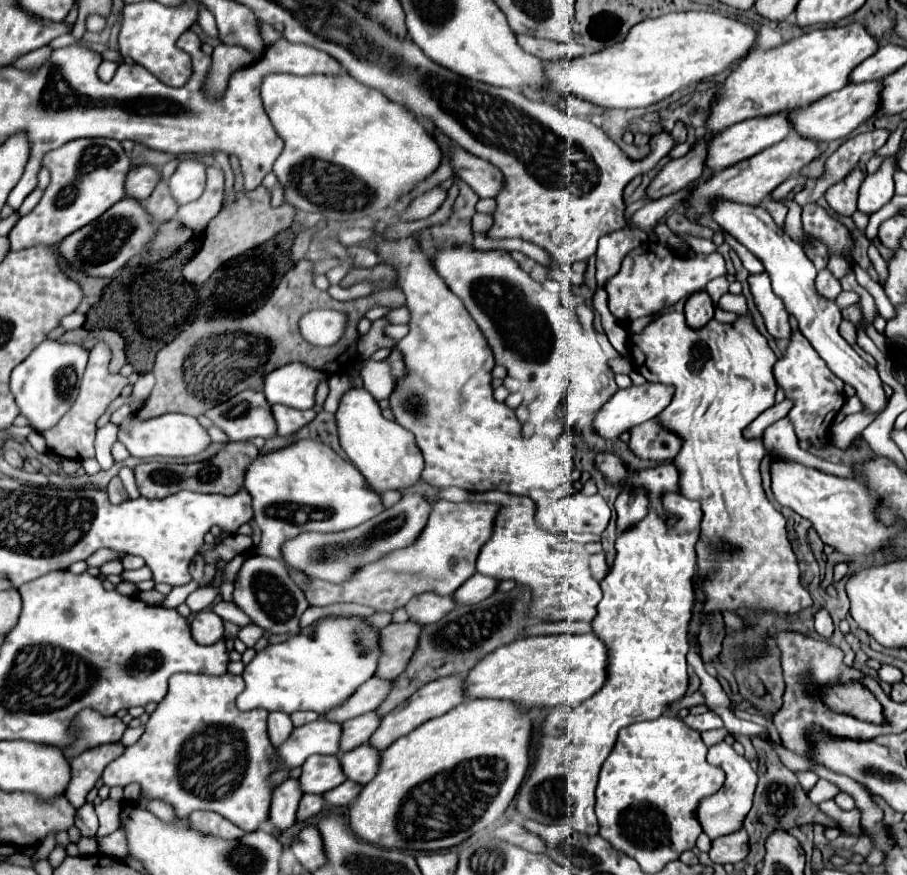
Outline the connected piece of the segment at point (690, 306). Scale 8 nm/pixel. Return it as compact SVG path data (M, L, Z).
M706 291L692 293L686 301L684 315L686 315L686 323L690 327L694 327L694 329L704 327L714 317L714 303L712 303L710 295Z

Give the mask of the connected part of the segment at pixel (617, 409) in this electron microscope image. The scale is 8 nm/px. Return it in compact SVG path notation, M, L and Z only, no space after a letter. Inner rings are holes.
M644 383L640 387L632 385L626 389L618 389L614 393L614 397L596 413L594 427L600 435L614 439L620 433L624 433L626 429L632 429L632 427L656 417L658 413L662 413L662 409L666 409L666 405L670 405L672 395L674 395L674 389L670 389L670 385L662 385L662 383Z

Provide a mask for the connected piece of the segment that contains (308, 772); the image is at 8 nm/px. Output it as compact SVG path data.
M314 755L304 761L298 777L302 793L322 795L346 781L340 761L334 755Z

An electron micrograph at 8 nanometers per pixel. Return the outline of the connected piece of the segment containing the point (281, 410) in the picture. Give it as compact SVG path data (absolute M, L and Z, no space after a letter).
M272 405L272 413L278 423L278 435L282 435L282 437L294 435L298 429L302 429L316 417L314 409L298 411L298 409L292 409L286 405Z

